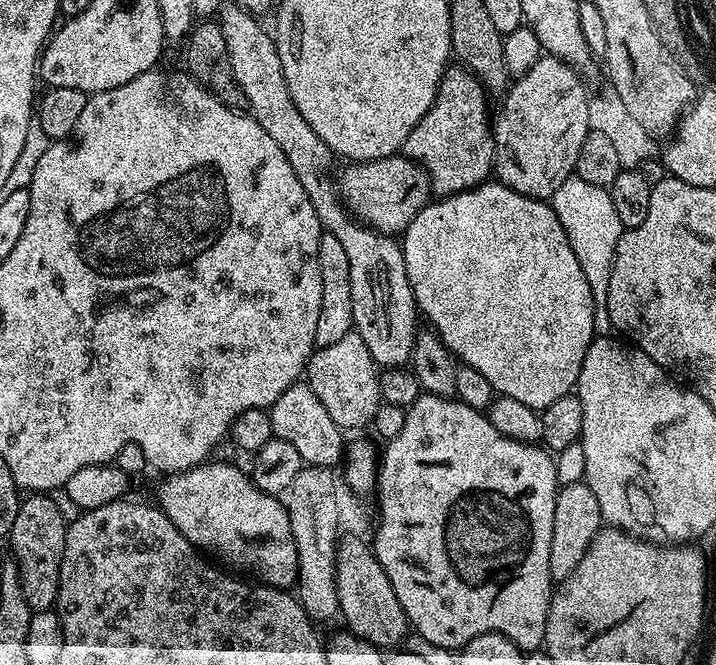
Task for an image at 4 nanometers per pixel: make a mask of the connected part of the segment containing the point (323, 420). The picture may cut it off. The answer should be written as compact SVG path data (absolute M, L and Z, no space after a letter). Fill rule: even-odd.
M306 382L291 384L282 394L282 398L272 403L268 417L272 423L273 437L282 442L290 442L290 446L298 450L305 465L332 470L343 461L346 451L345 433L334 422L334 418L326 414L326 406L318 402L318 394L314 394L314 390Z

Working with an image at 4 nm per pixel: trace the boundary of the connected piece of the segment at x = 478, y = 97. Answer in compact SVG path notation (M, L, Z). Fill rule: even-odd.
M463 66L449 67L436 88L430 110L426 110L422 122L410 130L403 155L426 169L437 197L476 188L493 175L496 147L492 141L493 121L490 112L488 116L488 100L489 93L484 91L473 72Z

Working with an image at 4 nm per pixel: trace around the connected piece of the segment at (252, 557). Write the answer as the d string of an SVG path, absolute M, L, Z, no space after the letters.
M205 462L186 469L185 472L174 472L163 477L160 484L161 512L178 526L178 530L197 550L213 552L221 556L228 564L241 568L244 572L253 572L255 579L269 588L291 589L297 583L299 570L298 554L295 550L295 539L291 534L290 518L280 498L268 496L252 481L251 475L232 464L212 464Z

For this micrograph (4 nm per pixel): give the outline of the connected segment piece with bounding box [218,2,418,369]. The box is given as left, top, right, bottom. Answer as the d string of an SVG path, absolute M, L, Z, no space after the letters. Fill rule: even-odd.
M225 3L218 12L218 23L222 30L222 38L226 38L226 50L230 58L230 70L234 74L234 82L240 90L243 103L248 103L247 111L256 119L258 126L274 138L274 143L286 154L286 162L294 166L294 174L298 174L298 182L302 182L302 190L314 202L314 210L320 219L320 227L323 231L334 234L338 242L342 242L342 247L346 249L346 259L350 261L350 296L353 303L352 323L353 329L359 334L366 348L370 351L377 367L398 368L405 367L410 361L415 344L415 335L418 331L418 309L413 290L410 288L410 278L406 278L406 262L404 261L404 250L399 243L396 244L391 235L383 232L376 232L369 228L367 224L360 223L347 208L335 183L328 181L328 171L332 168L334 154L314 134L306 118L298 114L298 106L294 106L294 100L290 98L290 90L286 86L286 78L282 74L282 58L278 58L276 41L273 33L268 32L259 24L257 17L251 12L241 8L239 3Z

